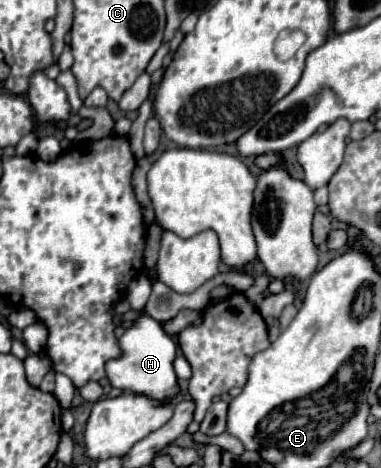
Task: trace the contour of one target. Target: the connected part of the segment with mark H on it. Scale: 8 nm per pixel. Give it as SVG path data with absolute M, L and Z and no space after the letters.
M141 315L135 321L135 327L127 329L125 335L119 339L119 345L123 349L123 357L113 359L105 365L107 377L113 387L133 393L145 393L153 399L171 399L179 393L177 375L171 365L175 359L175 341L161 329L159 321Z

